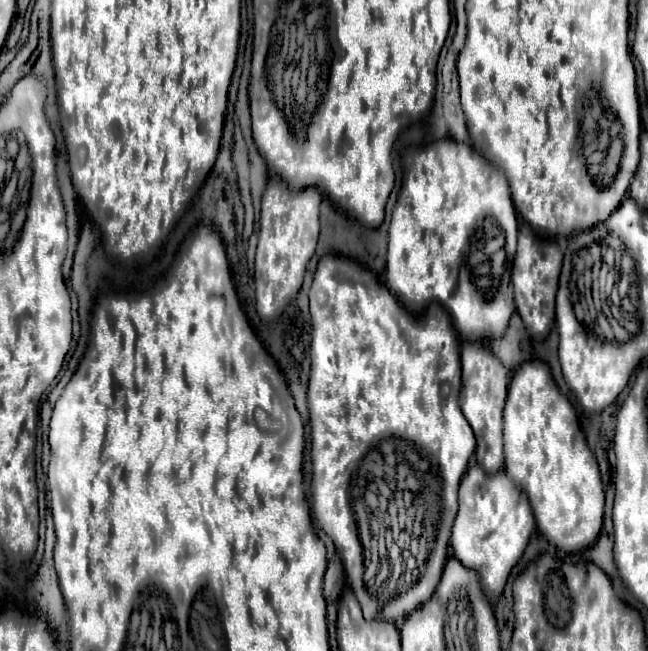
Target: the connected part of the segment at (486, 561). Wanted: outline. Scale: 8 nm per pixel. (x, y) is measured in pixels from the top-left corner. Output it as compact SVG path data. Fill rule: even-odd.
M477 464L469 466L465 478L461 480L461 488L459 488L459 512L453 524L451 546L453 546L455 558L459 558L463 566L477 570L483 592L489 600L501 596L505 582L509 578L509 572L517 564L517 560L523 556L523 550L529 542L533 528L535 528L535 518L531 516L529 500L527 496L523 496L523 492L519 492L519 488L515 488L515 484L511 484L511 480L507 480L505 470L495 472L495 476L487 476L487 472L483 472L481 466Z

